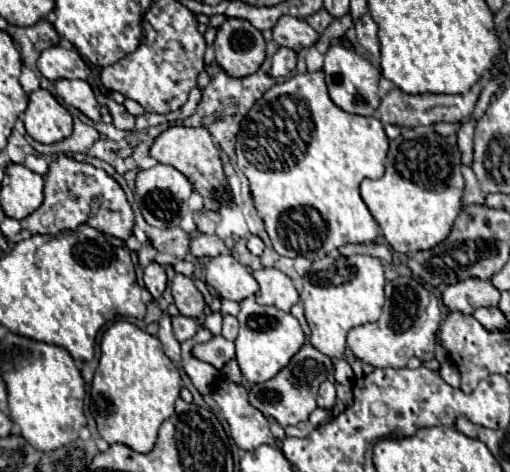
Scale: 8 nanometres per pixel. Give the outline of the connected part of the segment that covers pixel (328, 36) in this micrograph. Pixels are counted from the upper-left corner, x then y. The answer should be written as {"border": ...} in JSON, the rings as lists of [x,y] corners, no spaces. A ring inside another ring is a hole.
{"border":[[[344,16],[344,18],[334,20],[334,22],[328,26],[328,30],[322,34],[322,40],[316,44],[316,48],[324,54],[324,52],[328,50],[328,46],[330,46],[330,42],[336,40],[336,38],[342,38],[344,32],[346,32],[350,26],[354,26],[352,20],[350,20],[350,16]]]}

